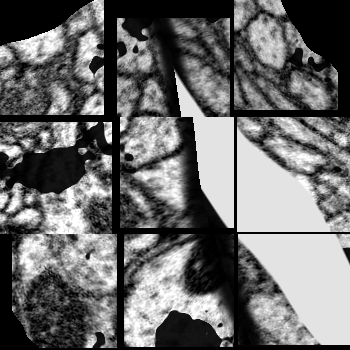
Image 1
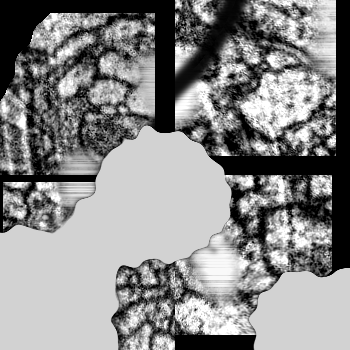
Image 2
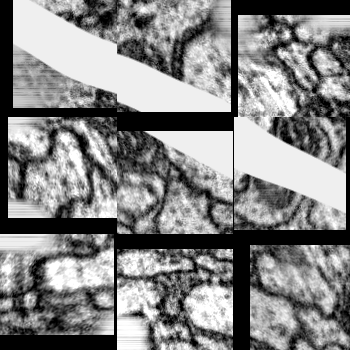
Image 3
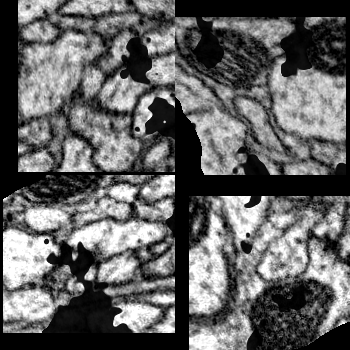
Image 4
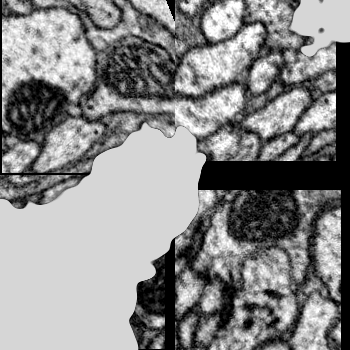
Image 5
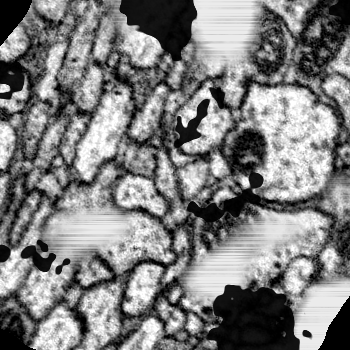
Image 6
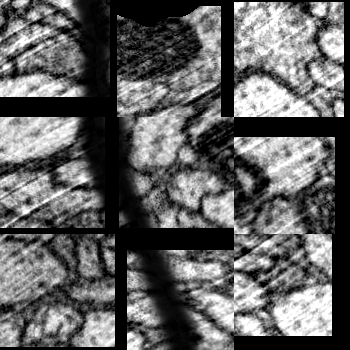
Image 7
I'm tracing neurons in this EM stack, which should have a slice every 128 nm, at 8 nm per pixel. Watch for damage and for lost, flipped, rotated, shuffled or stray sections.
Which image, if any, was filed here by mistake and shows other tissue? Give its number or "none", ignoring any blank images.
2

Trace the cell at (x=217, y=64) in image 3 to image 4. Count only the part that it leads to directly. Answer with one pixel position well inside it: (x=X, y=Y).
(x=333, y=82)

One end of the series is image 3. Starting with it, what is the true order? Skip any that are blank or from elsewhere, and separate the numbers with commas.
3, 6, 1, 5, 4, 7

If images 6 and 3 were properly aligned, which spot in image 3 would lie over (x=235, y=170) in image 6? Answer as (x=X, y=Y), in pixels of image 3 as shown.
(x=176, y=172)

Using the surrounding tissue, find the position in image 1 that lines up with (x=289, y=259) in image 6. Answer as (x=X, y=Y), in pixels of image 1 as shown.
(x=66, y=247)

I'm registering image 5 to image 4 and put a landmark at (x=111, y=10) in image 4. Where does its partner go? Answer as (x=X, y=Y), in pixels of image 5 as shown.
(x=290, y=101)

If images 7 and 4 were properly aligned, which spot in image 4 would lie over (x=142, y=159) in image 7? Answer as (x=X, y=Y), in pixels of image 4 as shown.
(x=74, y=165)

